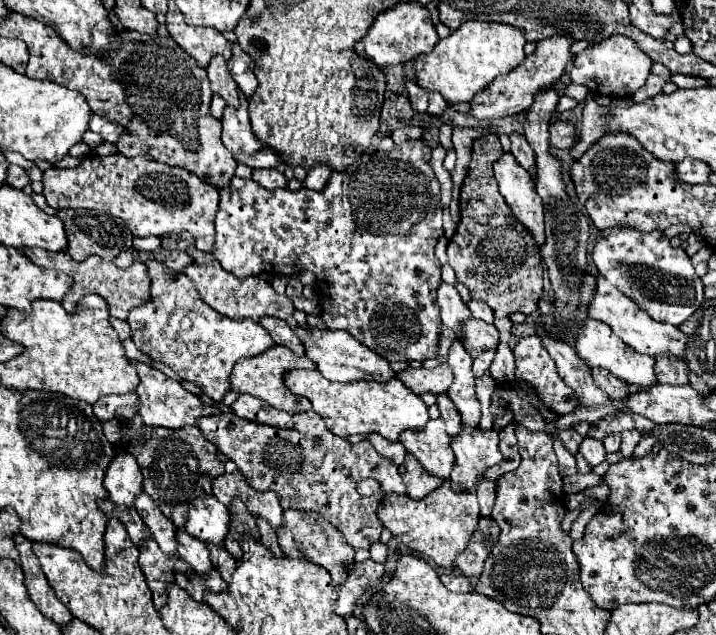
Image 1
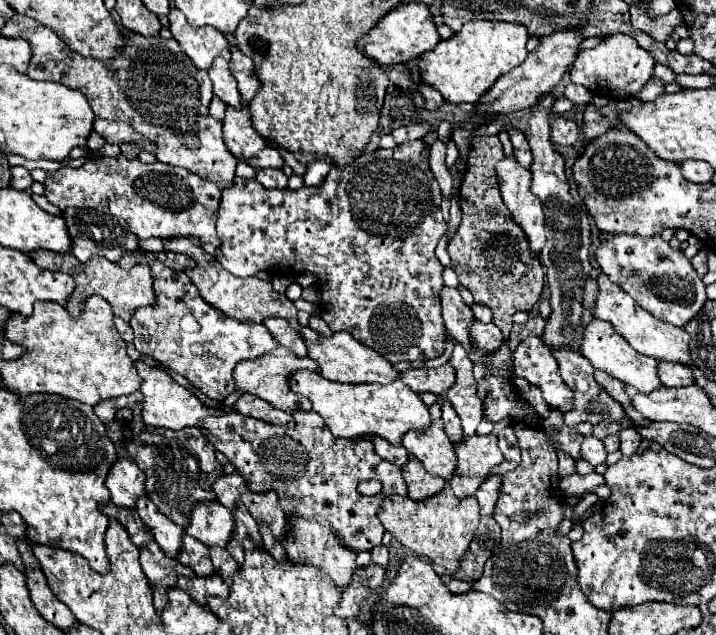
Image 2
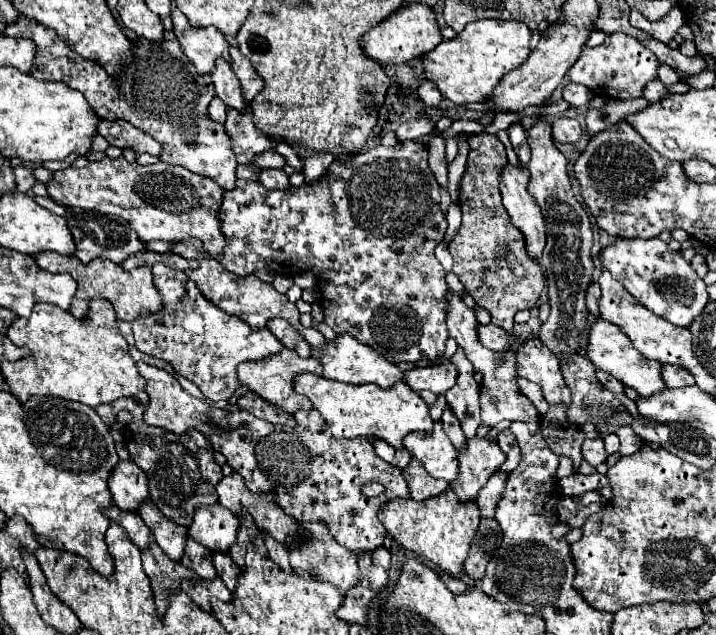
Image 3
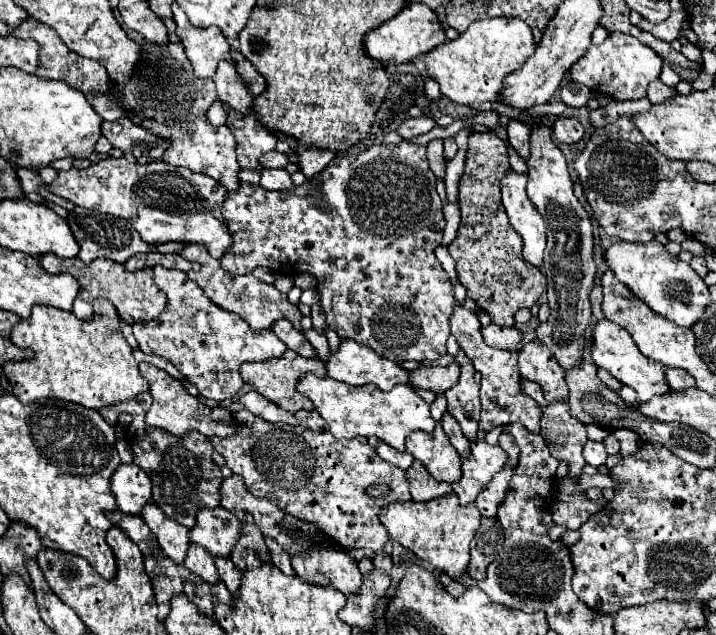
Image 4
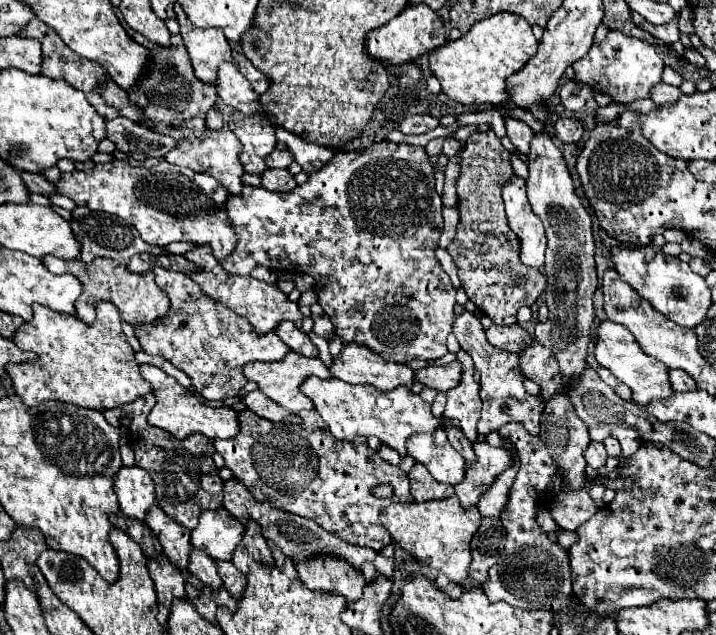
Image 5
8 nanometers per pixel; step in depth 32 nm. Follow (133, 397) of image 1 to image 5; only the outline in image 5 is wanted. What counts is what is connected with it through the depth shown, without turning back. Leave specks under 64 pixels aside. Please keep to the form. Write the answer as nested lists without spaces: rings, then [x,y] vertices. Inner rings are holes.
[[[154,394],[140,398],[138,402],[114,410],[106,410],[104,418],[110,422],[112,416],[130,416],[132,422],[128,426],[128,440],[136,454],[136,466],[146,470],[156,486],[158,506],[178,524],[194,530],[198,518],[206,510],[222,508],[222,478],[218,476],[218,468],[214,466],[214,442],[206,436],[190,436],[186,440],[178,440],[166,430],[158,430],[146,422],[146,416],[154,408]]]

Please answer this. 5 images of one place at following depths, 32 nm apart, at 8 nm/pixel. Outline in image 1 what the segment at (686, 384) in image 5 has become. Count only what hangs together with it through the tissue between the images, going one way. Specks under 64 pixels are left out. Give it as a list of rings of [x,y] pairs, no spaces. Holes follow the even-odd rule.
[[[656,358],[656,378],[662,384],[670,386],[684,386],[690,384],[690,370],[684,360],[674,360],[674,358]]]

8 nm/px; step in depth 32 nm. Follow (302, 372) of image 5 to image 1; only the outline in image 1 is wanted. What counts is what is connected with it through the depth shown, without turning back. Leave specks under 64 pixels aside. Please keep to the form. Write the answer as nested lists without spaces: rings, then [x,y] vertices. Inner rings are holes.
[[[274,346],[266,354],[260,354],[260,356],[254,356],[254,358],[246,358],[246,360],[238,360],[234,370],[232,370],[232,376],[230,376],[232,378],[232,388],[234,388],[234,392],[240,392],[240,394],[252,394],[252,396],[256,396],[256,398],[268,402],[270,406],[274,406],[278,410],[284,410],[288,414],[308,412],[312,408],[310,400],[292,394],[286,388],[286,384],[284,384],[284,376],[292,368],[312,368],[314,370],[316,366],[306,356],[298,358],[292,350],[286,350],[284,346]]]

